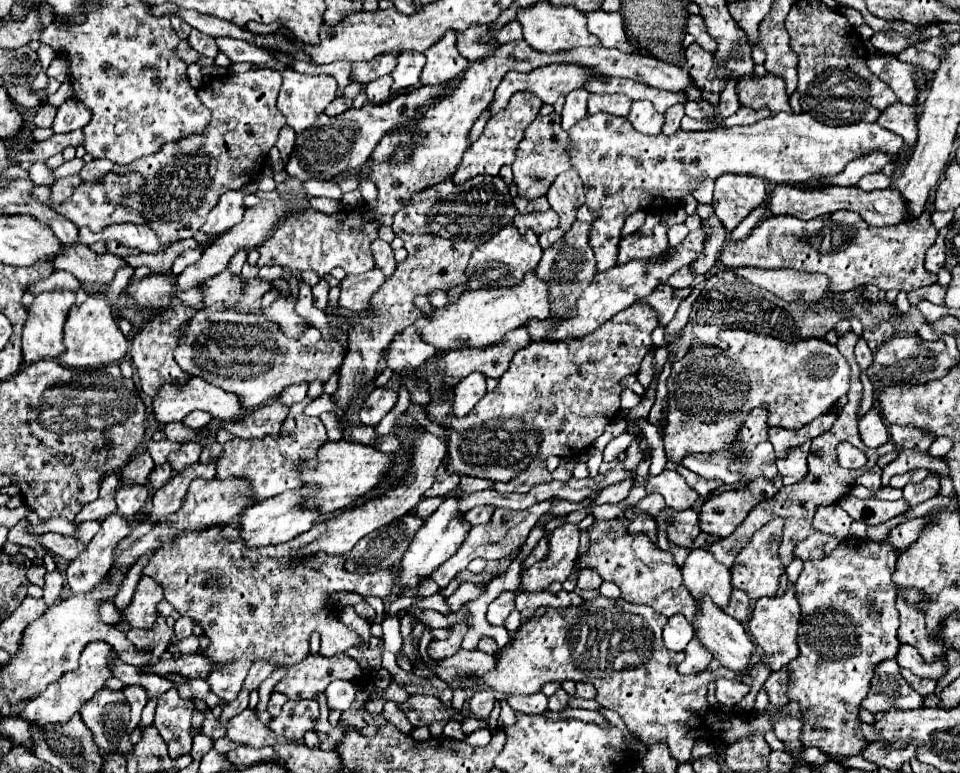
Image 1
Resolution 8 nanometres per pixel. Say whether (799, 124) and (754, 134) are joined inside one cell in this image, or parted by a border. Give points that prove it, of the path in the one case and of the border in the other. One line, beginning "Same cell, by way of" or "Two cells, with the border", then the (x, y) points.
Same cell, by way of (775, 135)

